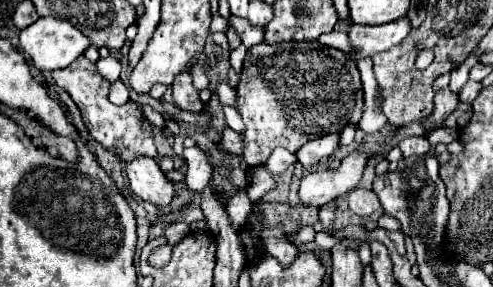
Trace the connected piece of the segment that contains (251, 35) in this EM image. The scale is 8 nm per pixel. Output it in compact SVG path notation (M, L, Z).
M232 16L230 22L236 28L236 32L240 34L246 48L252 48L252 46L264 42L264 28L262 26L252 26L248 20L242 20L242 18L236 18L236 16Z

